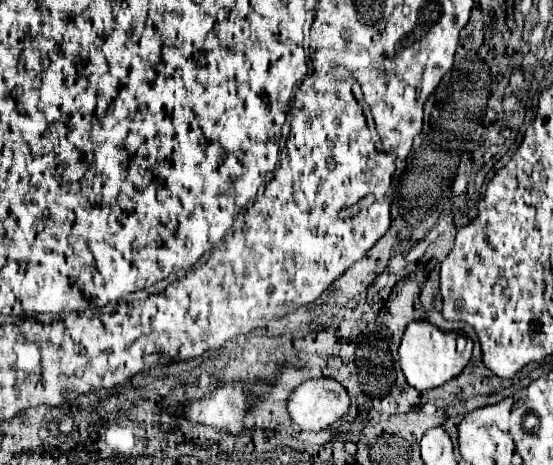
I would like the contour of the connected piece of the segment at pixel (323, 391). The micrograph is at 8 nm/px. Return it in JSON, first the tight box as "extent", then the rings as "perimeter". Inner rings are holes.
{"extent":[288,379,350,431],"perimeter":[[[310,379],[296,387],[288,411],[292,421],[306,431],[320,431],[346,415],[350,397],[344,385],[334,379]]]}

